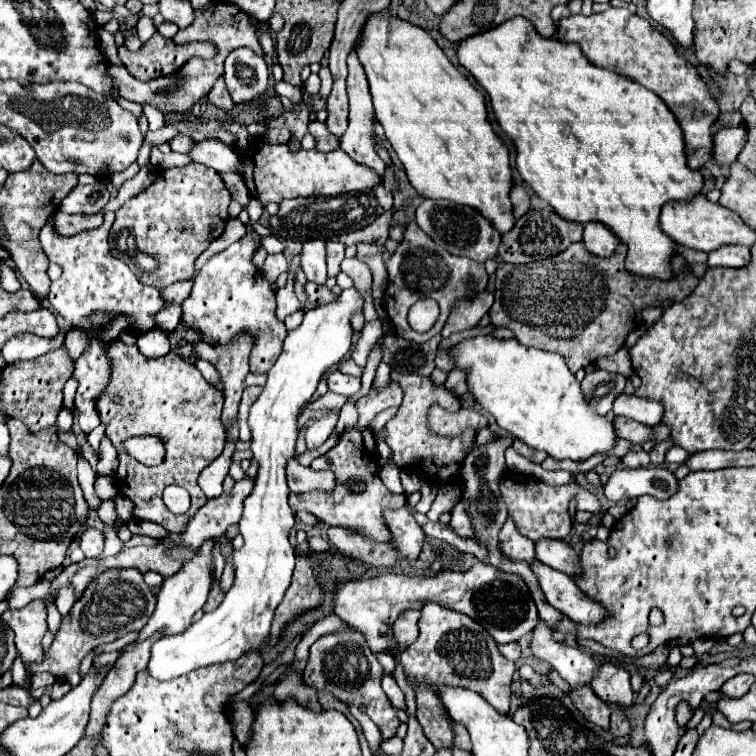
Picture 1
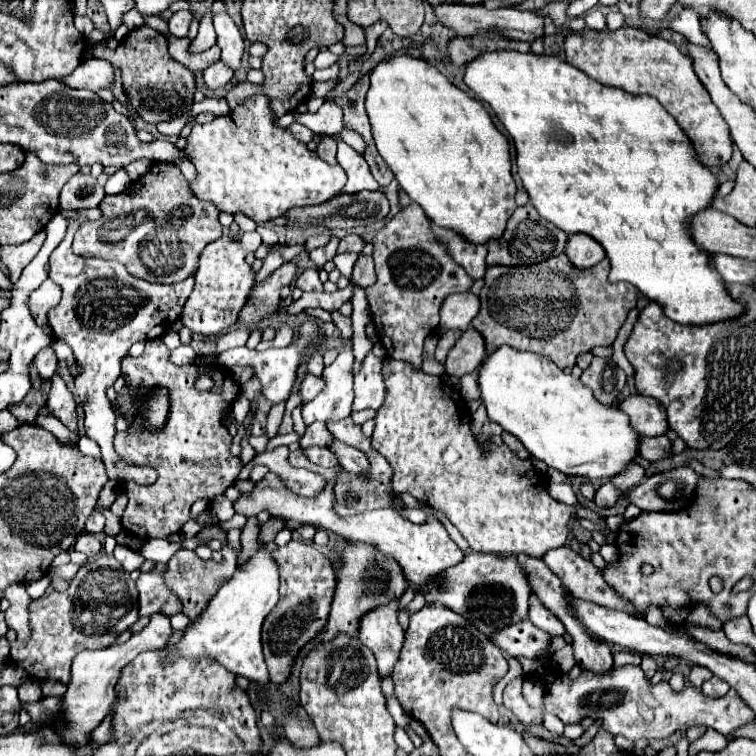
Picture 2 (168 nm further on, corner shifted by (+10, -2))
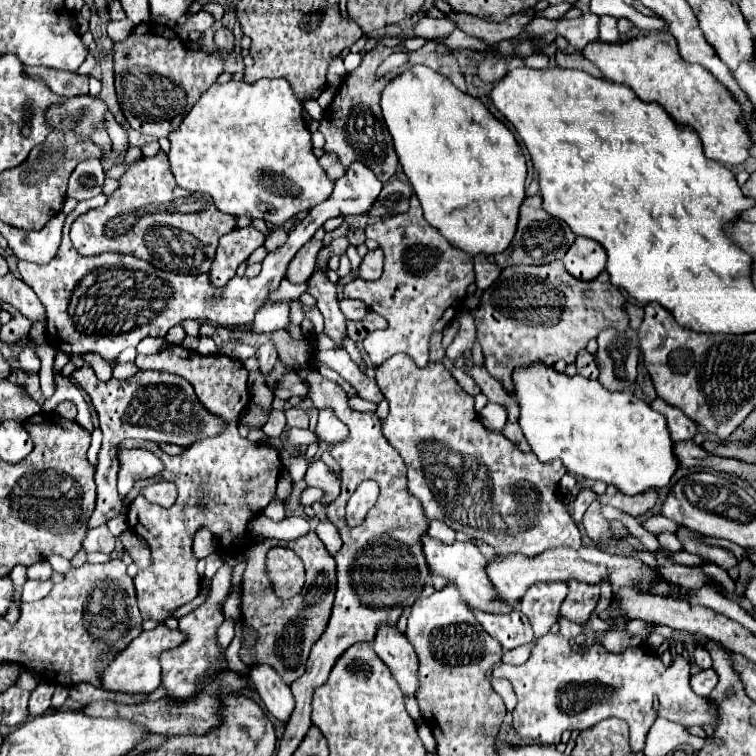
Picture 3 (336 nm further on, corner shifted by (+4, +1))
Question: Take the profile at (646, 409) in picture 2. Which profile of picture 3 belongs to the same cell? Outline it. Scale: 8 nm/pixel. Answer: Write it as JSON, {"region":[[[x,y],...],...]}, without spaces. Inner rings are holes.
{"region":[[[656,398],[650,406],[666,418],[668,432],[670,432],[670,436],[672,436],[674,442],[680,442],[680,440],[692,440],[694,434],[698,432],[696,424],[692,424],[692,420],[688,420],[688,418],[680,412],[680,408],[670,406],[670,404],[664,402],[662,398]]]}

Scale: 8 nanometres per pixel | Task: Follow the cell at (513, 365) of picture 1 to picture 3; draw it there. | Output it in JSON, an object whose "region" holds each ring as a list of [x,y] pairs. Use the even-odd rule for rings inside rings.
{"region":[[[538,362],[514,368],[512,374],[512,396],[520,408],[518,424],[540,462],[562,460],[572,476],[616,484],[624,494],[638,494],[646,488],[660,488],[670,482],[674,470],[678,468],[678,460],[672,454],[672,438],[664,416],[652,410],[644,400],[626,392],[608,392],[598,384],[598,380],[590,380],[580,374],[566,376],[556,372],[552,366]]]}

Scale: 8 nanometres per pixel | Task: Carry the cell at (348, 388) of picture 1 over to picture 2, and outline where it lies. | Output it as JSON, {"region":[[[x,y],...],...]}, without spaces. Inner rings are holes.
{"region":[[[306,375],[306,377],[304,377],[304,381],[302,381],[302,385],[300,385],[300,389],[298,389],[298,393],[300,393],[302,401],[306,403],[306,401],[312,401],[312,399],[322,391],[322,387],[324,387],[322,377]]]}

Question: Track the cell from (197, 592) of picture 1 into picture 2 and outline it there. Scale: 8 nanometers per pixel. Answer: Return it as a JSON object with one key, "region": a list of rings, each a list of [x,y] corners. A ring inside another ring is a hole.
{"region":[[[162,613],[152,615],[152,621],[148,627],[144,627],[140,633],[136,633],[130,641],[126,643],[118,643],[112,645],[108,649],[100,649],[100,651],[82,651],[74,657],[72,661],[72,679],[68,683],[68,691],[64,695],[64,703],[62,703],[62,711],[58,715],[58,723],[50,725],[62,739],[76,743],[80,747],[84,747],[88,743],[88,735],[102,723],[102,719],[112,711],[116,699],[116,683],[120,679],[122,669],[142,651],[148,649],[162,649],[168,641],[168,637],[172,635],[172,627],[170,627],[170,619]]]}

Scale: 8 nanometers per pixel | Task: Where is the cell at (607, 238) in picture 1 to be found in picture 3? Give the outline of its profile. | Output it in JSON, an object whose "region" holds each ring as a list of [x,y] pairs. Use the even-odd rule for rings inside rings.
{"region":[[[576,238],[570,252],[564,256],[564,266],[580,280],[594,280],[606,266],[606,252],[596,240]]]}

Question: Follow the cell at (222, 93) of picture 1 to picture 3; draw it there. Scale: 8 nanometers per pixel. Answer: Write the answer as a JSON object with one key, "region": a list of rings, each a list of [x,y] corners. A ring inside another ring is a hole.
{"region":[[[220,28],[220,30],[216,32],[214,42],[216,42],[216,48],[218,48],[220,52],[224,52],[224,54],[232,54],[232,52],[234,52],[234,34],[232,34],[232,30]]]}

